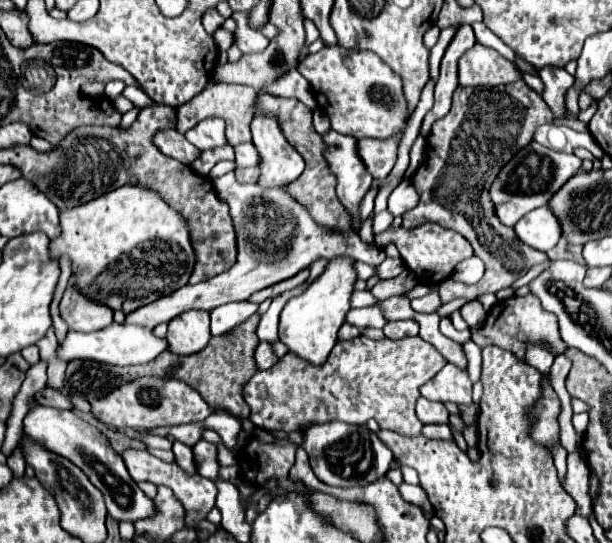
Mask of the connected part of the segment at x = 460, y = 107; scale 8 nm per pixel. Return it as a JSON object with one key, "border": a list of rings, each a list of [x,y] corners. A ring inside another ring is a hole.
{"border":[[[517,80],[493,88],[459,88],[453,94],[449,116],[433,124],[426,139],[426,156],[422,163],[431,166],[419,168],[412,177],[411,182],[420,198],[415,208],[403,214],[402,226],[415,228],[425,222],[435,222],[455,230],[471,242],[477,256],[485,262],[485,274],[477,284],[460,284],[453,278],[441,282],[441,302],[451,302],[455,298],[475,300],[475,296],[483,292],[499,292],[501,288],[511,286],[531,266],[547,260],[545,252],[527,246],[517,238],[513,228],[501,224],[489,188],[507,160],[533,140],[537,126],[551,120],[553,112],[549,112],[545,100],[541,100],[541,96],[523,80]]]}

